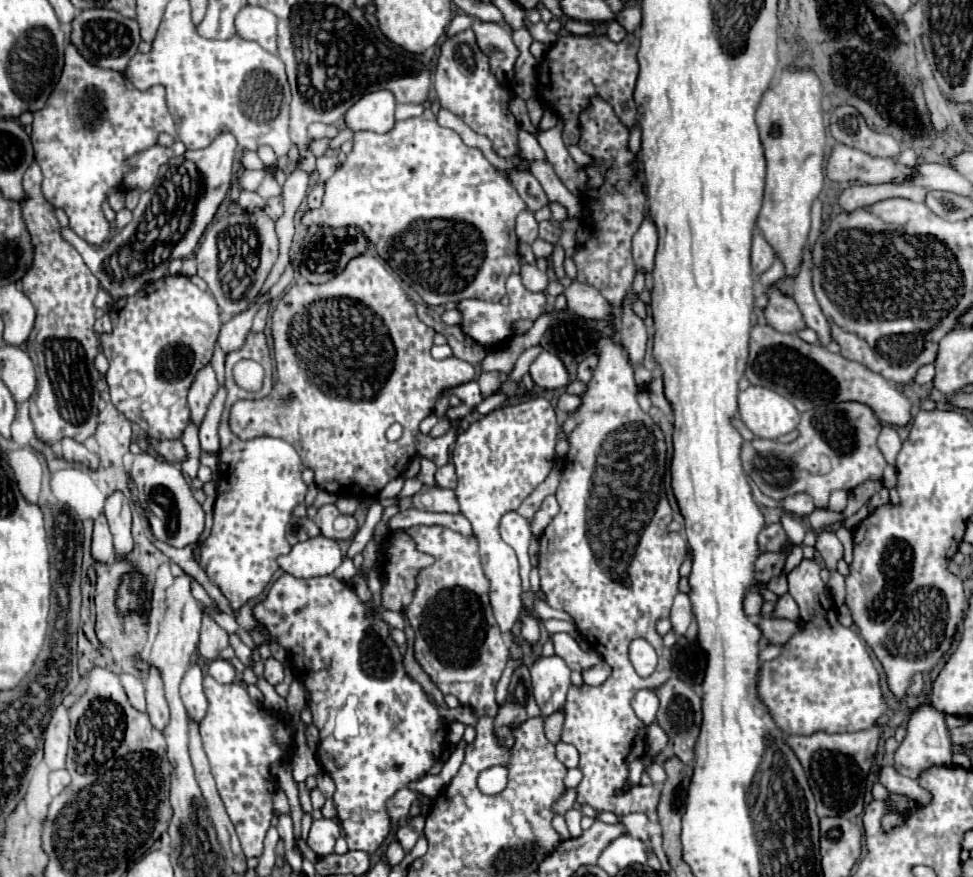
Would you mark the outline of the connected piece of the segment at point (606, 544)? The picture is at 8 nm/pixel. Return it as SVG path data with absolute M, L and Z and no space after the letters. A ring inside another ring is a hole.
M600 339L598 357L600 357L598 367L588 383L588 391L582 395L580 409L572 413L564 423L564 433L570 443L570 451L568 451L570 467L564 471L560 487L556 491L560 513L552 519L552 523L546 527L546 531L540 537L538 569L540 569L540 585L542 591L546 593L546 603L550 607L566 611L574 619L580 635L586 637L590 647L596 653L600 653L604 661L612 667L612 675L606 679L604 685L600 687L582 685L580 689L572 685L568 691L568 699L564 707L566 721L562 729L562 741L572 743L580 753L578 767L584 773L584 777L576 787L578 803L582 805L588 803L598 811L612 811L616 815L628 815L640 811L646 813L650 821L656 821L656 805L660 799L660 791L654 785L650 787L636 785L624 795L614 795L614 791L620 789L628 777L626 757L632 749L634 737L646 731L642 721L638 721L636 713L632 711L630 701L638 689L658 687L662 679L670 677L670 661L664 653L662 637L656 633L654 625L658 617L670 615L672 599L678 593L678 581L680 581L678 569L686 557L688 543L682 535L668 533L668 523L672 521L672 507L666 499L666 489L664 489L666 443L658 425L654 425L650 415L644 413L636 401L638 385L634 381L634 371L632 365L628 363L626 351L620 345L616 345L612 339ZM636 637L646 639L658 653L658 667L646 679L640 677L634 671L632 663L628 661L628 645Z

